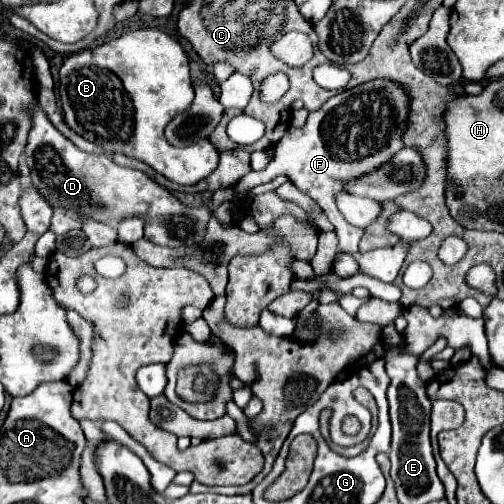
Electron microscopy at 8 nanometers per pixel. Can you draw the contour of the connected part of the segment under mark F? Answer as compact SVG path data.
M376 78L356 88L344 90L332 96L322 108L308 114L302 128L288 128L288 132L274 146L272 162L262 172L246 174L234 190L246 192L258 184L264 184L276 176L288 176L302 192L314 198L320 208L326 212L328 220L334 224L340 238L340 250L350 252L360 264L362 272L378 278L382 282L392 282L404 263L409 243L426 238L432 232L431 224L412 212L396 212L390 216L390 232L398 234L400 241L393 247L372 250L361 254L358 242L364 234L364 228L356 228L344 220L336 206L336 196L344 192L348 180L366 176L394 158L398 150L404 148L402 134L408 128L410 114L410 96L398 82Z

